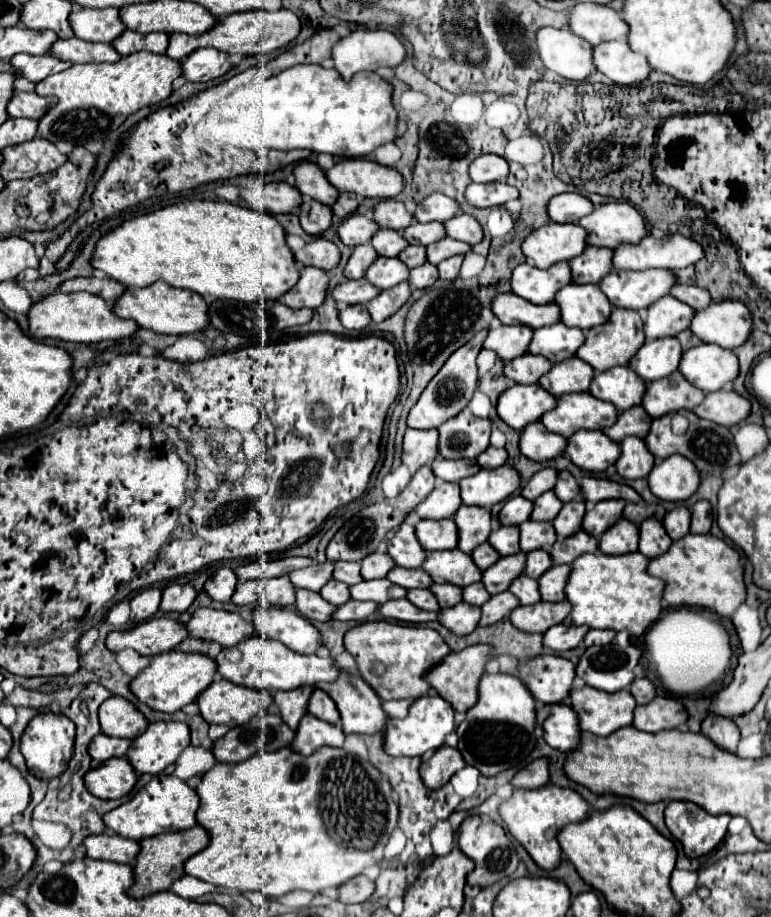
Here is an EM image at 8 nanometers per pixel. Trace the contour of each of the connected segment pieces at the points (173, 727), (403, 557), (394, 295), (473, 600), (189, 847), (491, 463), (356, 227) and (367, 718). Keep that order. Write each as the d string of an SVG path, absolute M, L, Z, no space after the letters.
M153 722L137 736L127 760L137 774L159 774L189 746L189 726L183 722Z
M401 524L399 532L387 542L389 548L389 556L395 560L397 566L403 568L419 568L425 562L427 552L421 548L417 536L415 536L415 528L409 524Z
M401 282L389 290L383 290L367 308L373 318L373 322L383 322L389 316L393 316L411 296L411 286L407 282Z
M477 582L477 584L471 584L469 588L463 588L463 600L465 602L469 602L469 604L473 604L473 606L481 606L481 604L485 604L485 600L489 600L489 592L485 590L485 586L481 584L481 582Z
M193 826L189 830L181 830L181 832L169 832L169 834L157 834L151 838L145 838L139 842L141 850L137 854L137 864L133 868L133 886L127 890L127 894L131 898L143 898L161 890L169 890L171 884L181 878L183 872L183 864L187 858L191 858L193 854L201 852L205 846L209 844L209 836L207 830L203 826Z
M489 446L479 458L477 458L477 464L481 468L497 468L497 466L503 466L507 462L507 450L505 448L493 448Z
M351 214L349 218L343 220L343 224L337 228L339 238L343 244L355 248L359 244L367 244L373 236L373 232L377 232L379 224L375 220L371 220L369 216L361 216L361 214Z
M341 670L341 676L335 682L317 684L317 686L335 700L337 710L341 714L345 734L375 734L375 732L381 732L385 728L387 714L381 708L381 700L375 694L375 690L357 672Z

